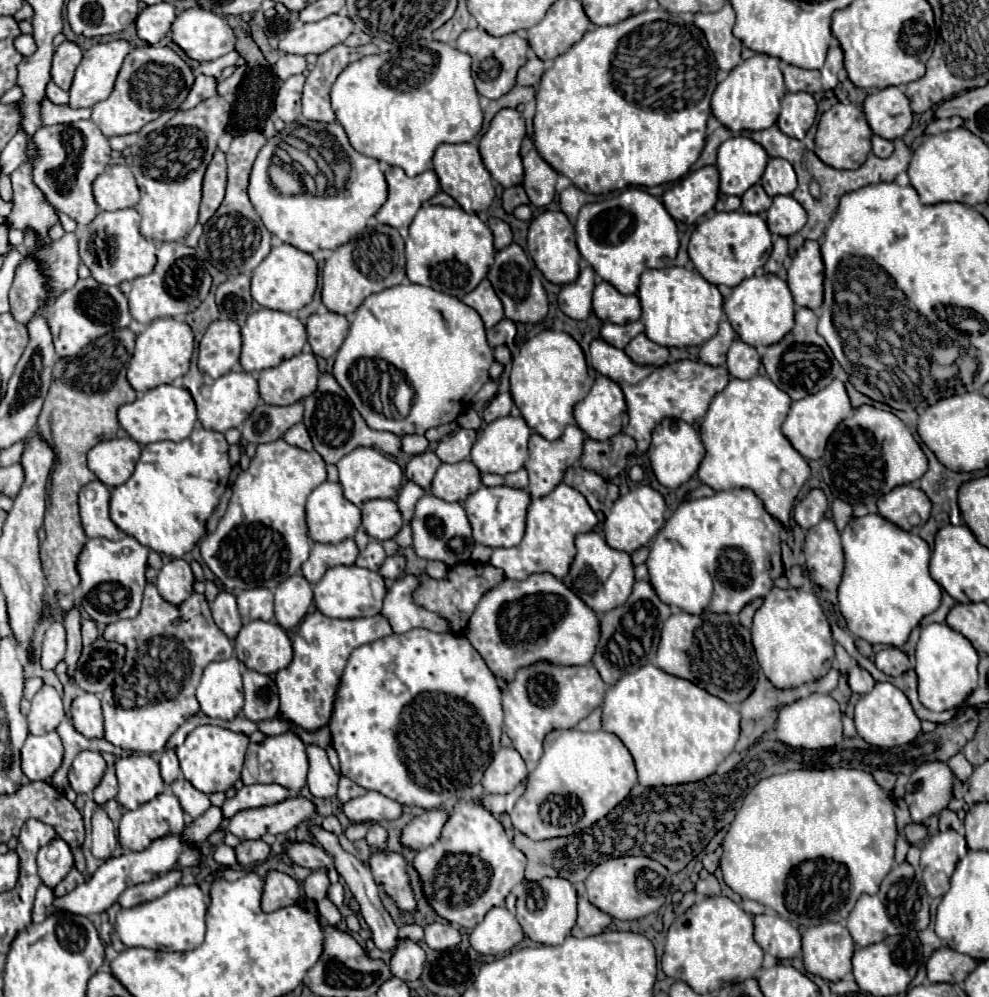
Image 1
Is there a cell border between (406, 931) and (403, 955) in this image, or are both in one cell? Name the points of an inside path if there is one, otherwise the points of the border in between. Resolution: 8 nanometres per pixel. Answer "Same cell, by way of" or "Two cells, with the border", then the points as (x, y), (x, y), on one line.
Two cells, with the border (399, 939), (410, 939), (414, 942), (422, 944)

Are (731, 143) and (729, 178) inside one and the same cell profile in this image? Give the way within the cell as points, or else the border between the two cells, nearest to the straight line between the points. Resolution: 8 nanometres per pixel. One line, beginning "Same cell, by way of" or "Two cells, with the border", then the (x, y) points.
Same cell, by way of (727, 162)

